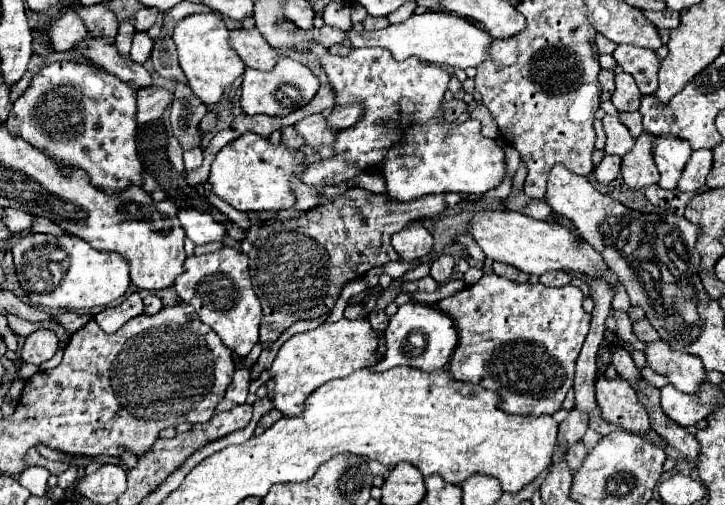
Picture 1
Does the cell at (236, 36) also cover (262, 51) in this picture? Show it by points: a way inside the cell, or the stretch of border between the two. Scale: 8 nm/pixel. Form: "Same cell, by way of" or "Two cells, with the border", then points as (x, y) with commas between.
Same cell, by way of (262, 48)

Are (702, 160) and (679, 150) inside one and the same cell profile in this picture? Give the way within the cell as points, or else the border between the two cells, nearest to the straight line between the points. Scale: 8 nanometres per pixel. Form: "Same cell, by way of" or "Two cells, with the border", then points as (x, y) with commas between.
Two cells, with the border (677, 189), (685, 165), (689, 162), (694, 150)

